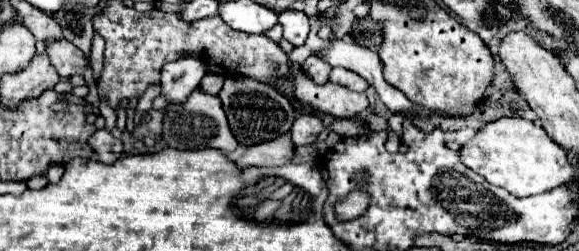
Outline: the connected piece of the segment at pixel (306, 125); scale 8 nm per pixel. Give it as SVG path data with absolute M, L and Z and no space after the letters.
M301 113L293 127L291 127L291 137L293 137L293 143L299 147L299 145L309 145L317 139L317 135L325 129L325 125L321 123L321 119L313 113Z

